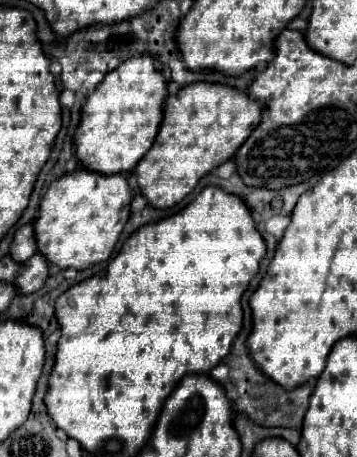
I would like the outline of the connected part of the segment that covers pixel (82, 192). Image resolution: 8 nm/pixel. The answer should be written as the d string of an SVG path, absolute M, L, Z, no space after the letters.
M76 169L52 181L34 219L38 253L60 269L88 269L106 261L130 217L130 187L122 175L100 175Z

